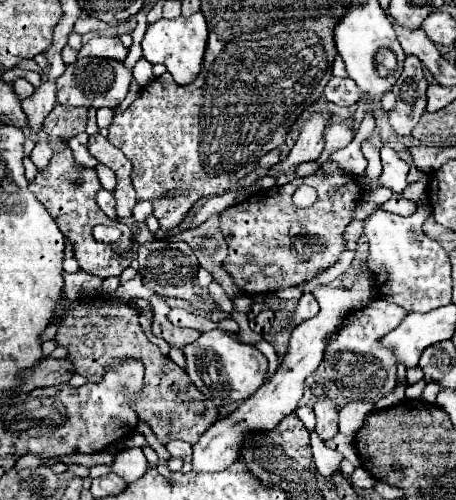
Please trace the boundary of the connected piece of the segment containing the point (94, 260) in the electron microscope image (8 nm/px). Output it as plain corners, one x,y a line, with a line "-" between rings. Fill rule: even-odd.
64,147
62,151
56,151
48,163
48,167
38,169
38,175
34,181
28,183
28,189
36,195
38,201
44,203
44,207
48,209
48,213
54,217
56,225
60,227
60,231
64,233
64,237
74,245
74,257
80,265
82,271
98,275
102,279
112,277
112,275
120,275
126,267
130,267
134,251
132,251
132,229
120,223
120,221
112,221
108,219
102,209
96,203
96,193
102,189
102,183
96,175
96,169
86,169
86,167
76,167
74,155
70,147
-
94,225
114,225
122,231
122,239
114,245
104,245
98,243
92,237
92,227

